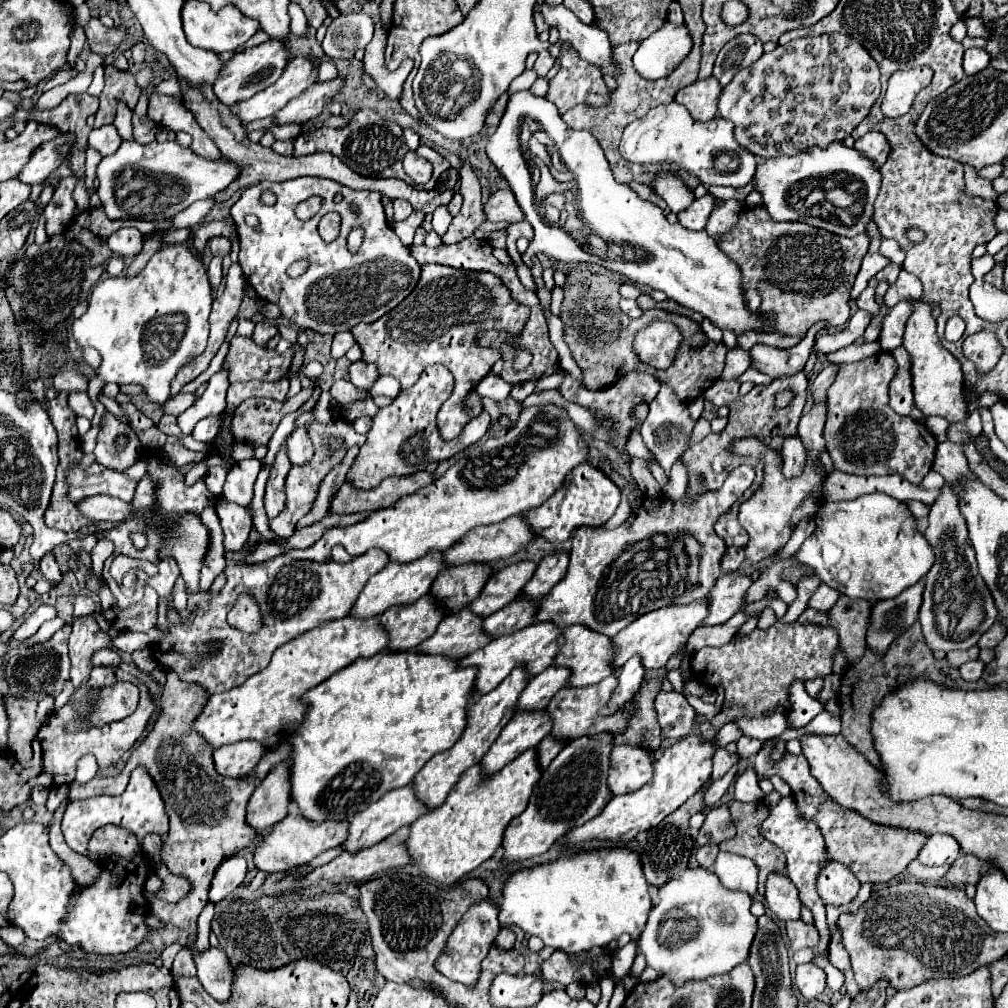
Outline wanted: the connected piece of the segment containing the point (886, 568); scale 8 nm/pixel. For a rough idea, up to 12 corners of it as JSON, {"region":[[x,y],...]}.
{"region":[[824,502],[796,558],[848,598],[932,566],[904,502]]}

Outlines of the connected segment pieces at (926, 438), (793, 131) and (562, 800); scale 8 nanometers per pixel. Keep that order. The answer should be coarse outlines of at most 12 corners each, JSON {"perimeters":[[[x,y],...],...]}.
{"perimeters":[[[890,352],[838,364],[836,470],[920,482],[936,438],[888,406]],[[844,34],[798,38],[718,98],[756,156],[844,140],[880,96]],[[612,732],[574,738],[506,828],[506,862],[544,854],[612,798]]]}

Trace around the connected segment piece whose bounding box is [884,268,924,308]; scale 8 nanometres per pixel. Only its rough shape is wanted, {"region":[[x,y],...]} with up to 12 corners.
{"region":[[902,268],[896,284],[888,288],[884,304],[922,298],[922,282]]}

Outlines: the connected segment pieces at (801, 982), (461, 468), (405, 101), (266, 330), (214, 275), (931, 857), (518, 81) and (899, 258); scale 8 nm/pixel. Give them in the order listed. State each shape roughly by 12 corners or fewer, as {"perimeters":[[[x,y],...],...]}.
{"perimeters":[[[798,964],[794,986],[808,1000],[826,986],[816,964]],[[556,404],[458,454],[436,482],[328,530],[412,562],[542,506],[588,458]],[[414,70],[406,78],[400,104],[406,112],[418,118],[418,112],[414,108],[412,100],[412,78]],[[258,322],[252,334],[258,346],[266,348],[278,328]],[[213,257],[207,269],[212,290],[223,279],[222,258]],[[934,834],[918,860],[926,866],[952,864],[960,844],[950,834]],[[525,69],[511,82],[508,93],[530,89],[538,75]],[[882,238],[879,252],[901,265],[905,252],[893,239]]]}

